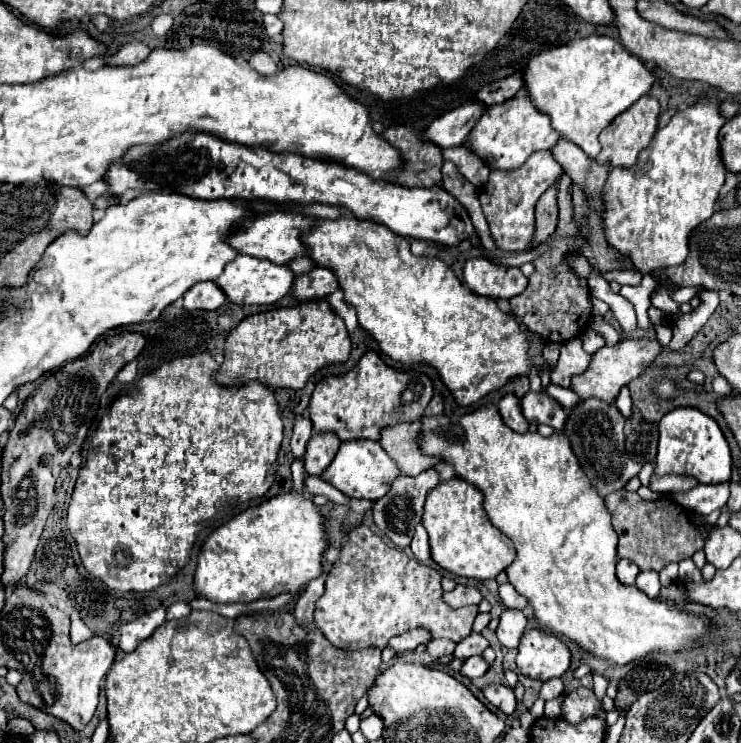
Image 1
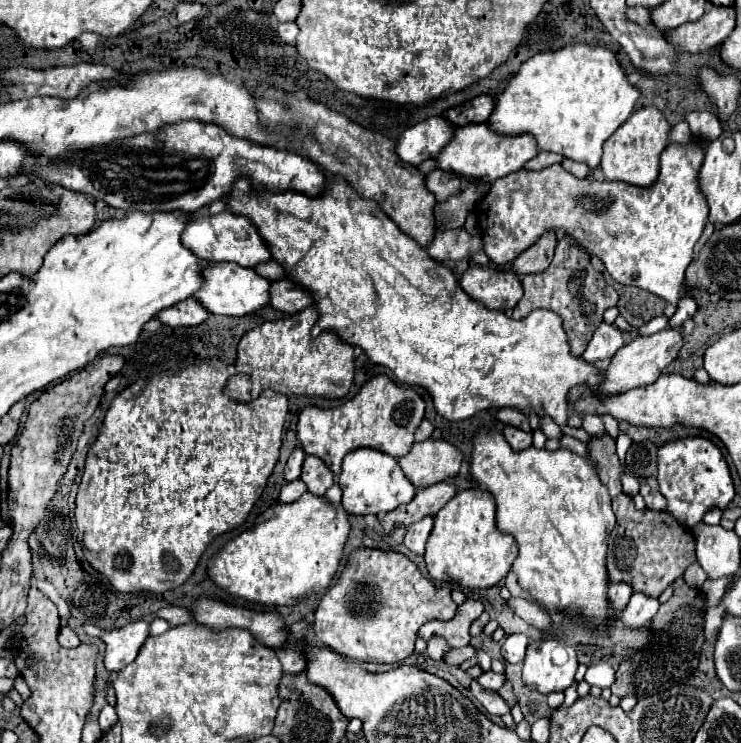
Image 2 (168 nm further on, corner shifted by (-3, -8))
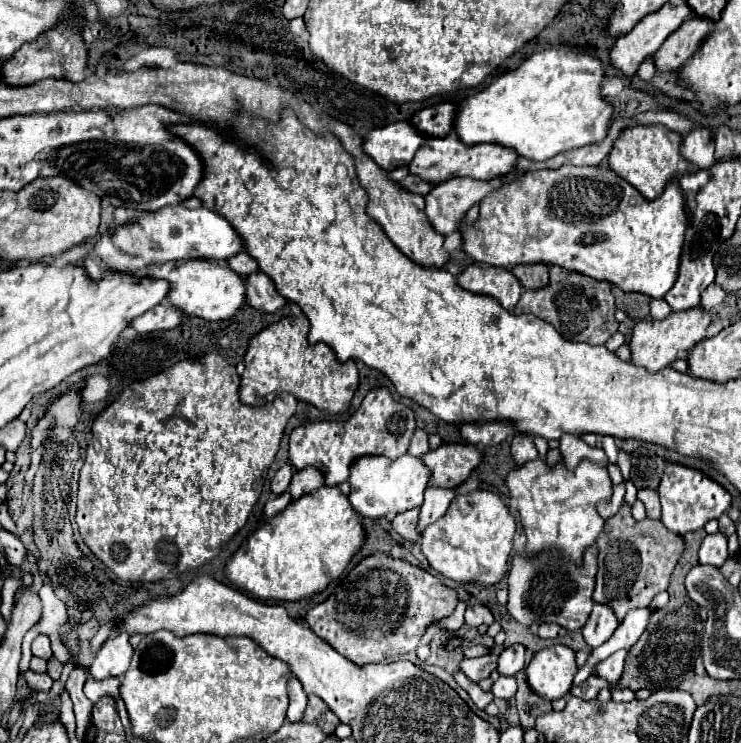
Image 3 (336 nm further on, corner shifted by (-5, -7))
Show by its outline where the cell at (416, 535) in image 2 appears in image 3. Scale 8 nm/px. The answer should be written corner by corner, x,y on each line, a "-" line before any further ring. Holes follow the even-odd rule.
429,486
425,490
425,502
421,506
421,518
419,518
419,532
423,532
429,524
433,524
435,520
439,520
445,510
449,508
451,500
455,498
453,490
447,488
437,488
437,486

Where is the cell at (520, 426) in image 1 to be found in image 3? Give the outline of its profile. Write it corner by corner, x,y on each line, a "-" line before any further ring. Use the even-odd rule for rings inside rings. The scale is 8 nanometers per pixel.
515,436
511,442
511,458
515,464
525,464
529,460
537,458
537,448
529,436

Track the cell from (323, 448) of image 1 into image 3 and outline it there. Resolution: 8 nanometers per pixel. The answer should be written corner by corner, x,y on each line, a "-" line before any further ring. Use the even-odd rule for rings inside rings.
305,468
303,472
297,472
293,476
287,492
291,494
291,500
299,500
303,494
315,492
321,486
323,486
323,476
319,476
319,470
317,468

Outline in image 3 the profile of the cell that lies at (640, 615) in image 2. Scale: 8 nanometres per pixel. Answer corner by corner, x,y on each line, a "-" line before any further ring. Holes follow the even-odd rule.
635,608
635,610
631,610
631,612
625,616
623,624
619,624
619,628
615,630
615,634
613,634
605,644
601,644
599,648
595,648
595,650
589,654
585,666
581,666
579,672
575,674
573,684
585,682
585,680
591,676
593,668
595,668
601,660
605,660
607,656
611,656
613,652
617,652
617,650
621,650
621,648
629,650
629,648
641,638
641,634
645,632
647,622
649,622
649,616
651,616
651,612
649,612
647,608

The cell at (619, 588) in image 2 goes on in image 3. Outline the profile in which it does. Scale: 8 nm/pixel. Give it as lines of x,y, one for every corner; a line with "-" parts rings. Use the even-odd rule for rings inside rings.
595,604
587,624
583,626
583,640
591,648
597,648
611,638
615,628
617,628
617,620
611,608
607,608
605,604

